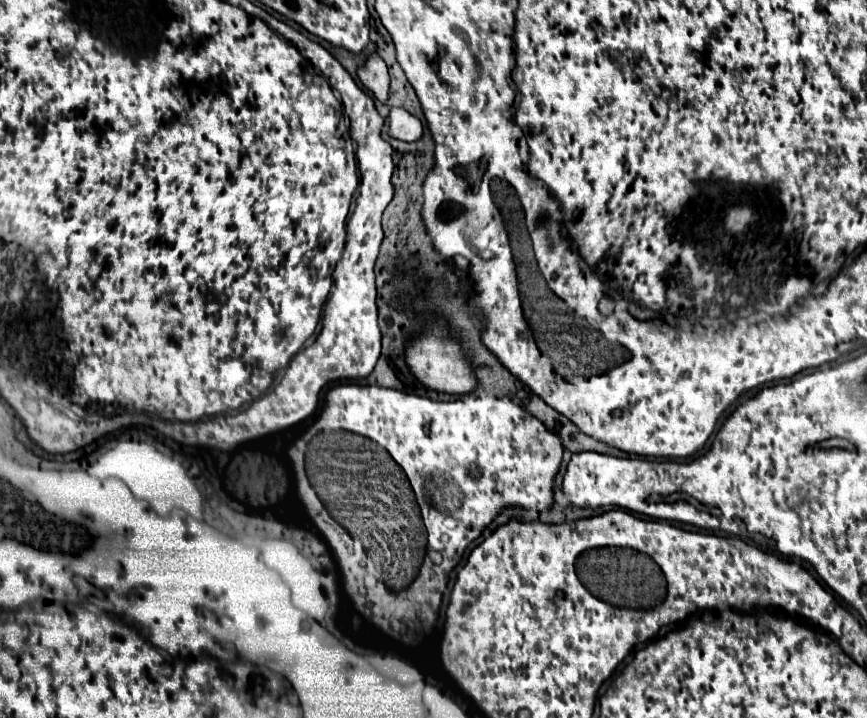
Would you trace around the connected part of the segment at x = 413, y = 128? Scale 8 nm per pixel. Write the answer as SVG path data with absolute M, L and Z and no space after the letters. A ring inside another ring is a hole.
M392 107L388 135L400 141L416 141L422 135L422 123L414 115L410 115L406 109Z

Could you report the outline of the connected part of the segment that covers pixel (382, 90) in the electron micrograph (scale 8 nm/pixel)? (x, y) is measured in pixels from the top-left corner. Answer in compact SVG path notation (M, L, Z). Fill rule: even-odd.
M372 55L366 65L358 71L358 77L362 81L362 85L374 93L374 97L382 103L388 101L388 85L390 85L390 77L388 77L388 69L386 69L386 63L378 57L378 55Z

